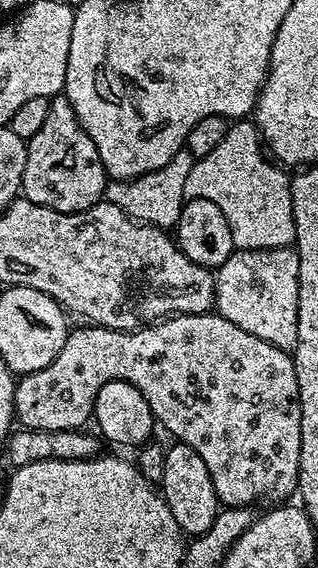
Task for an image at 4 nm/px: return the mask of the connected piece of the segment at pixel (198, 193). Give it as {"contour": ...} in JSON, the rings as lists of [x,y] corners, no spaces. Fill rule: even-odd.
{"contour":[[[234,121],[216,149],[196,159],[185,181],[184,198],[188,200],[208,200],[214,202],[225,214],[233,242],[239,250],[265,250],[285,248],[295,239],[293,230],[293,198],[291,197],[291,176],[282,167],[276,166],[263,151],[262,139],[254,121]]]}

